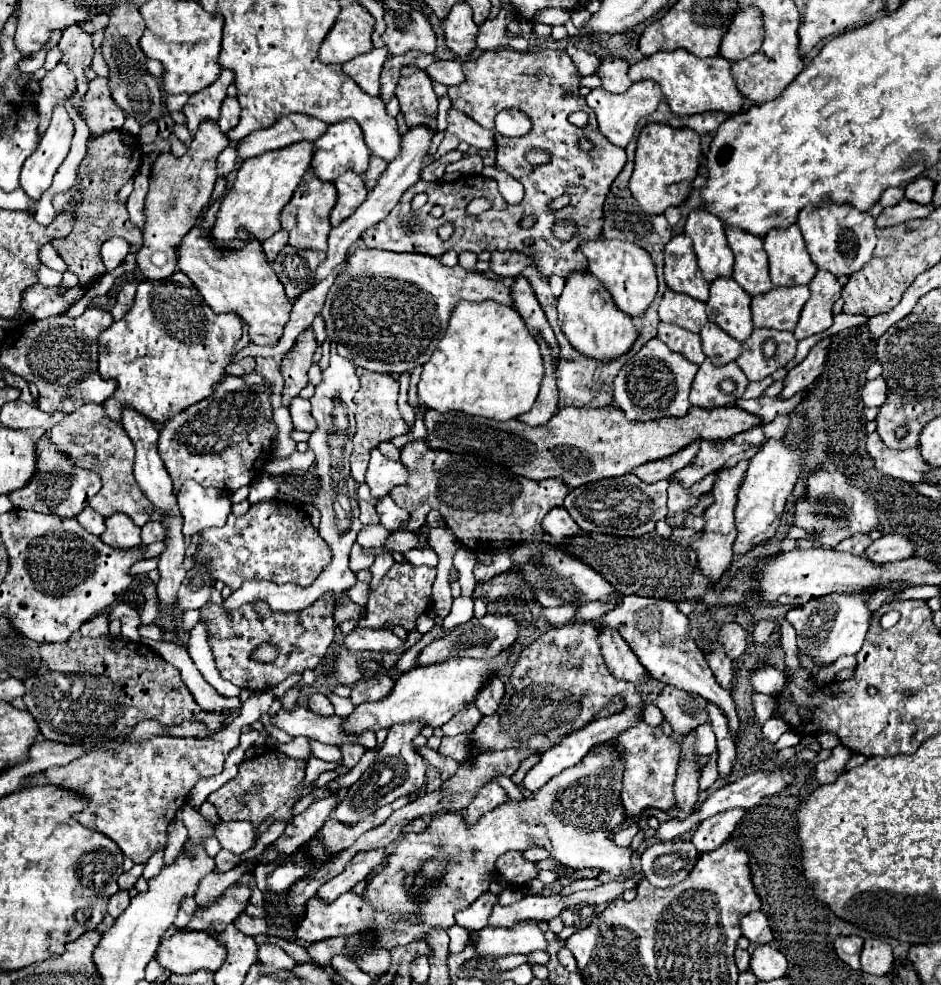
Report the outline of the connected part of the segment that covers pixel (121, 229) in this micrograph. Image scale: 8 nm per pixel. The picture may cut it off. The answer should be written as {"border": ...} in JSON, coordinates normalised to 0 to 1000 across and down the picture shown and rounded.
{"border":[[[128,131],[113,133],[104,139],[94,141],[94,153],[83,170],[83,184],[81,192],[85,192],[87,202],[79,212],[79,230],[72,241],[64,245],[64,259],[70,265],[72,273],[85,281],[85,291],[96,293],[100,287],[113,277],[113,271],[106,263],[106,251],[117,241],[130,241],[136,249],[151,249],[149,232],[140,228],[134,208],[125,204],[125,194],[130,188],[145,178],[147,170],[151,168],[149,143],[145,137],[138,137]]]}

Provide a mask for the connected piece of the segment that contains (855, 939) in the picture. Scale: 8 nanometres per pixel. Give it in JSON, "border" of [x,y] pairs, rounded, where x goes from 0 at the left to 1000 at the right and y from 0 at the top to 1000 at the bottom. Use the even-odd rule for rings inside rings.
{"border":[[[912,949],[891,951],[886,953],[886,965],[888,970],[901,978],[905,984],[914,984],[914,965],[916,965],[916,953]]]}

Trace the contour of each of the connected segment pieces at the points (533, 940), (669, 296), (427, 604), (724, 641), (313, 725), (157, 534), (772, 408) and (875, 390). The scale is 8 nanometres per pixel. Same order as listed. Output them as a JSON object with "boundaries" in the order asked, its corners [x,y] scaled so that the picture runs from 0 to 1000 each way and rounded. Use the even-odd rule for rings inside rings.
{"boundaries":[[[[548,937],[544,943],[514,941],[508,945],[506,961],[512,972],[533,972],[544,969],[560,970],[566,965],[580,965],[582,956],[570,937]]],[[[712,293],[706,295],[706,302],[699,312],[699,320],[704,328],[723,330],[725,334],[731,334],[735,338],[744,338],[744,334],[750,330],[750,310],[746,306],[740,306],[731,299],[716,297]]],[[[434,570],[419,572],[414,580],[406,586],[404,596],[393,600],[393,608],[389,614],[389,622],[380,630],[380,637],[389,639],[408,639],[414,635],[425,635],[431,641],[442,639],[442,628],[448,622],[455,622],[459,616],[459,592],[463,588],[463,578],[461,576],[440,576]]],[[[772,632],[763,641],[761,651],[769,657],[769,661],[776,669],[784,669],[793,659],[793,643],[784,632]]],[[[315,718],[312,722],[304,724],[298,722],[293,728],[287,730],[289,736],[295,740],[302,740],[306,746],[317,748],[323,746],[327,750],[336,750],[346,756],[359,756],[359,754],[380,754],[389,760],[400,758],[400,744],[368,744],[363,740],[366,728],[353,726],[353,728],[340,728],[332,724],[327,718]]],[[[157,529],[151,535],[151,551],[153,553],[159,553],[159,551],[166,551],[172,547],[174,547],[174,535],[170,529]]],[[[850,397],[844,403],[840,403],[840,405],[829,405],[829,403],[823,403],[823,405],[820,403],[808,403],[808,405],[797,405],[797,407],[786,405],[786,407],[782,407],[782,413],[791,415],[795,419],[803,419],[803,421],[808,421],[812,425],[812,429],[818,429],[827,421],[842,419],[854,407],[857,401],[859,399]]],[[[937,383],[929,385],[929,387],[922,387],[916,395],[916,407],[920,413],[935,413],[939,411],[942,407],[942,401],[944,401],[944,393],[942,393],[942,387]]]]}

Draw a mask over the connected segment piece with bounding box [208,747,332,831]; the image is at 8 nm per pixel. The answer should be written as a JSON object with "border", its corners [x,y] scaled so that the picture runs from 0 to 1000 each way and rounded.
{"border":[[[283,758],[278,764],[272,764],[270,771],[257,773],[253,777],[253,787],[221,807],[221,813],[230,819],[236,834],[266,834],[270,844],[285,831],[308,834],[312,829],[312,817],[323,807],[334,807],[334,813],[353,807],[349,797],[344,801],[338,801],[336,797],[323,799],[323,779],[323,773],[308,771],[291,758]]]}

